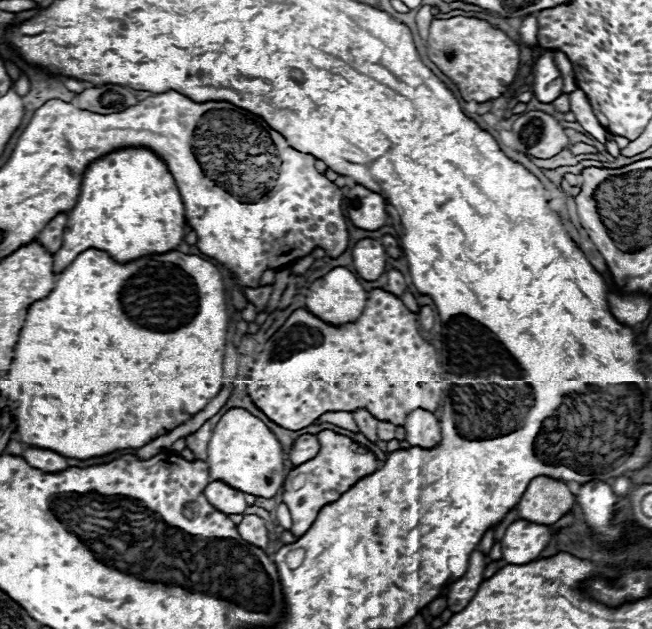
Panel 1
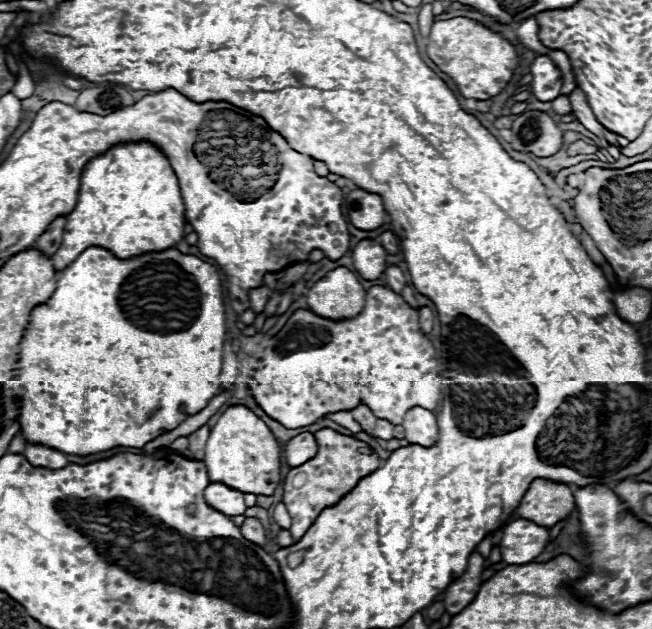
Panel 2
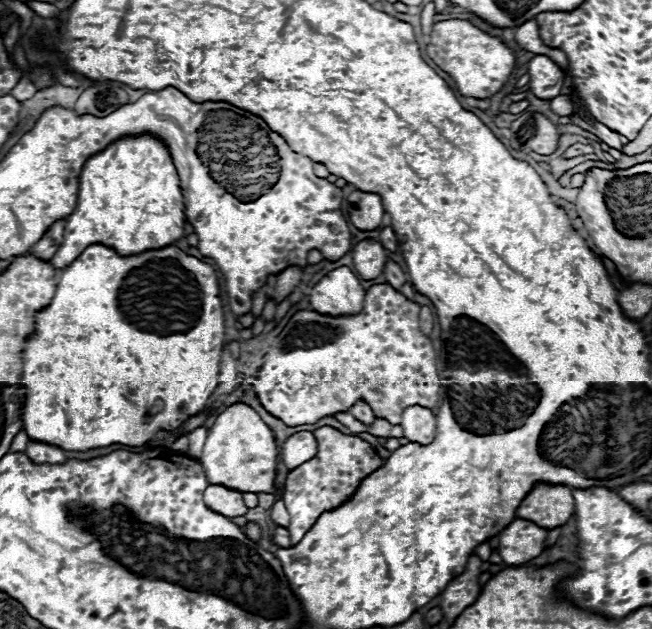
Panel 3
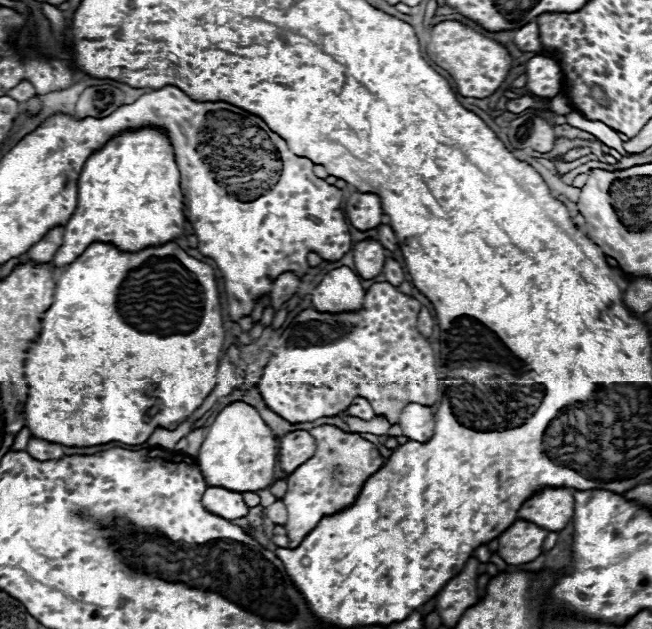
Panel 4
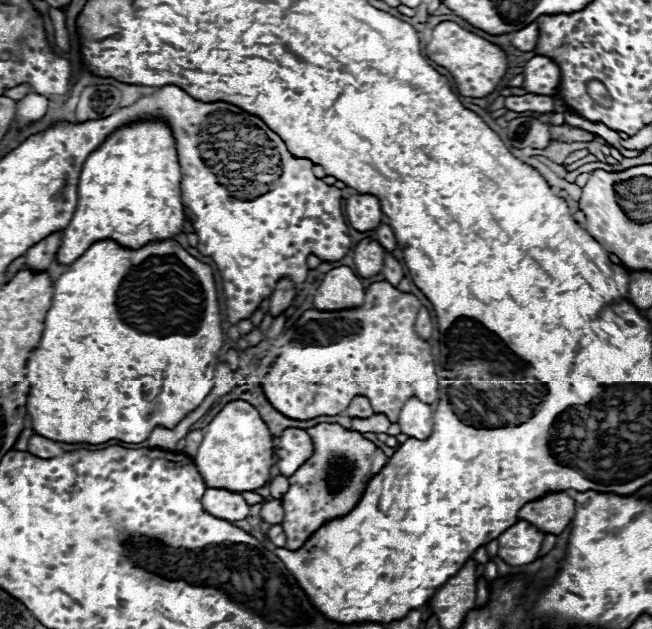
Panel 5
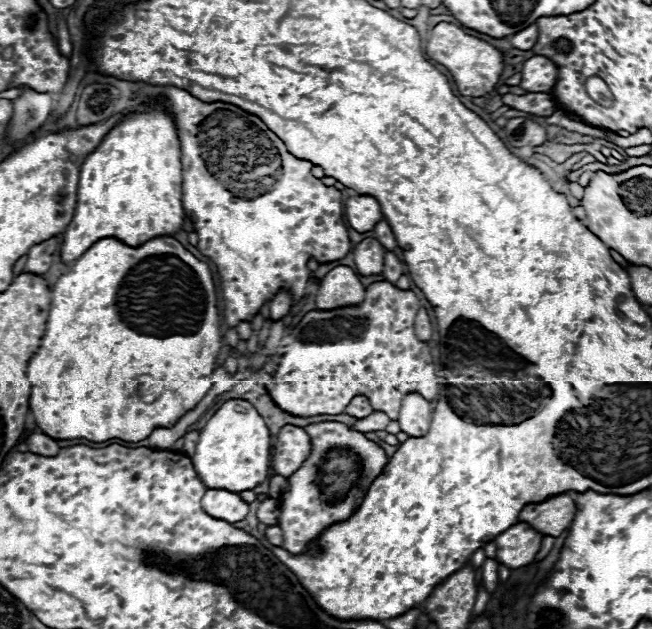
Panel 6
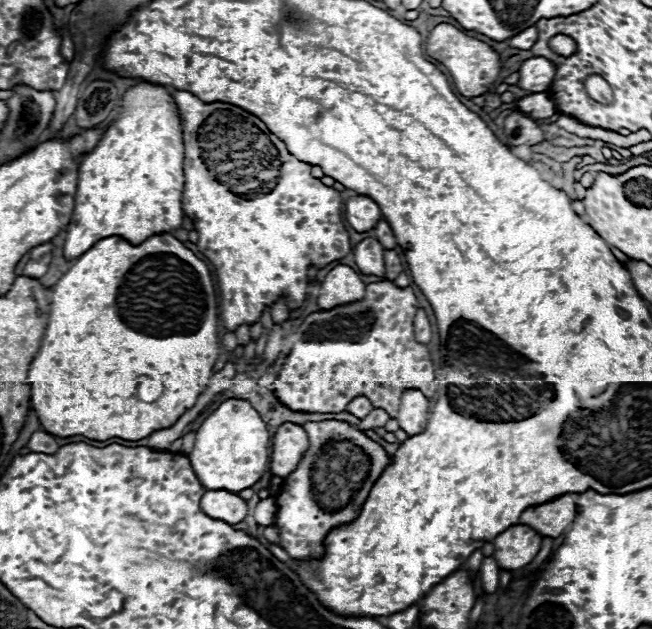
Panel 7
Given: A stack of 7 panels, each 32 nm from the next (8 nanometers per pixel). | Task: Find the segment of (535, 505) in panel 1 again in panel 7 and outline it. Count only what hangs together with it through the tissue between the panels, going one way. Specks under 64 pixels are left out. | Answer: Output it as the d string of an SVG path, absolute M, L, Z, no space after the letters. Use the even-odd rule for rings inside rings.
M566 494L552 502L526 508L520 516L520 522L532 526L544 538L558 538L574 520L574 512L574 500L570 494Z

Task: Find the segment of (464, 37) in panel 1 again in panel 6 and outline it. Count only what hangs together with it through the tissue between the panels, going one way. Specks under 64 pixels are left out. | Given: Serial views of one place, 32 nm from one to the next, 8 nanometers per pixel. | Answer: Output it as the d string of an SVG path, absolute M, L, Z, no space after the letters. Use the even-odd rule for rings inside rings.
M440 22L438 26L434 26L430 40L426 44L426 54L450 70L450 74L456 82L456 88L462 96L476 98L476 96L488 94L498 84L498 78L504 68L502 54L494 46L490 46L488 42L478 40L474 36L468 36L462 28L450 24L450 22Z

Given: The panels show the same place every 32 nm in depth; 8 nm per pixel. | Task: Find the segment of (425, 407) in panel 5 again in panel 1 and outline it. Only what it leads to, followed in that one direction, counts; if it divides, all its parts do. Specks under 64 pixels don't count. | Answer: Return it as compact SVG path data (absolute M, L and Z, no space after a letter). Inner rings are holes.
M416 408L406 418L406 440L412 446L420 448L434 448L440 442L440 424L432 412Z

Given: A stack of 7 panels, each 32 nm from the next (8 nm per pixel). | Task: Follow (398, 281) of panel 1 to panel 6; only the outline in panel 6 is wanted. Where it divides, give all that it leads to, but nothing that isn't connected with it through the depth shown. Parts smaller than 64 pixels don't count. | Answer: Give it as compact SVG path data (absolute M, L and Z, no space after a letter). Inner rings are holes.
M386 252L384 254L384 278L392 284L396 284L396 280L404 274L404 264L398 260L398 256L394 252Z

